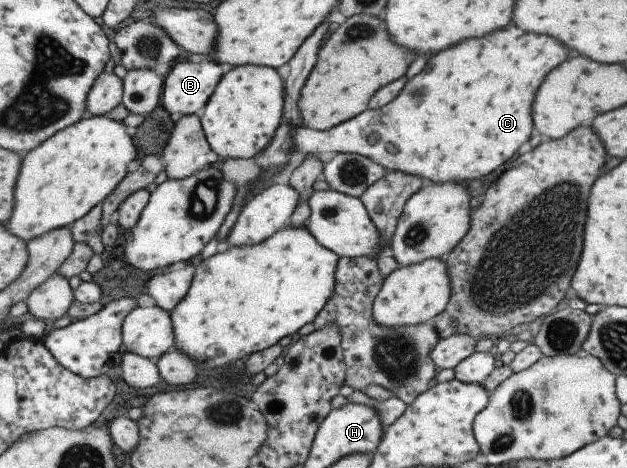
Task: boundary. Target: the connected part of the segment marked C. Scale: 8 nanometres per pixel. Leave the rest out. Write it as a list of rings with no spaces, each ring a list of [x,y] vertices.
[[[512,25],[500,29],[498,33],[490,33],[490,37],[464,41],[462,45],[430,59],[426,69],[411,78],[402,93],[386,107],[368,109],[329,130],[314,130],[306,126],[294,129],[292,153],[305,155],[305,159],[326,153],[360,153],[384,165],[387,171],[418,175],[433,183],[464,183],[482,179],[504,165],[518,151],[518,147],[528,141],[532,131],[532,97],[546,73],[566,59],[566,53],[568,49],[552,37],[528,35]]]

